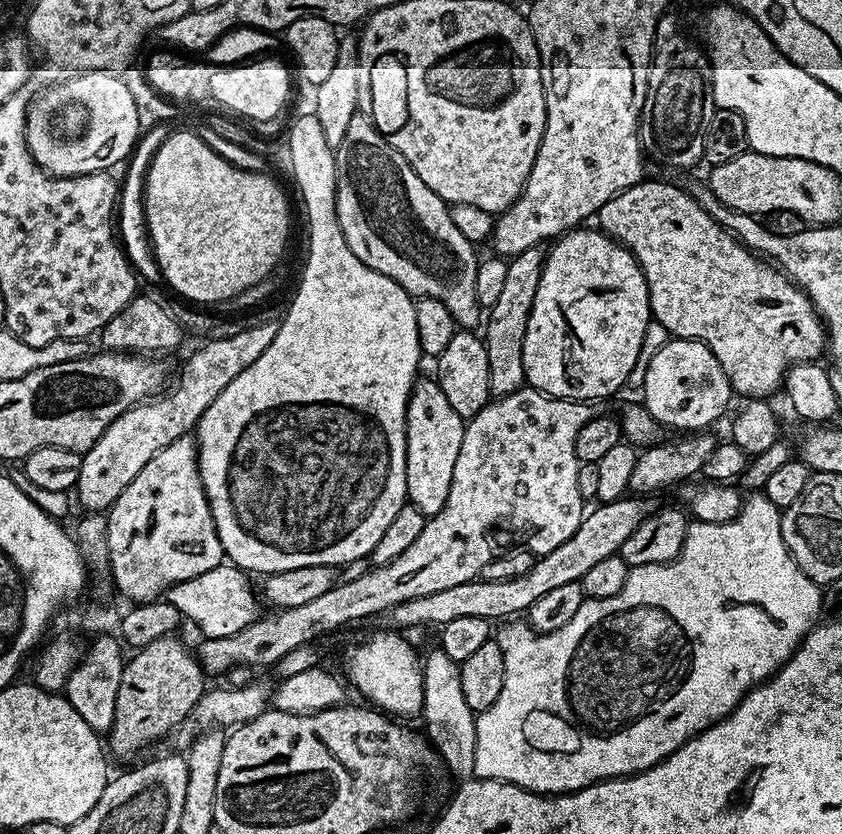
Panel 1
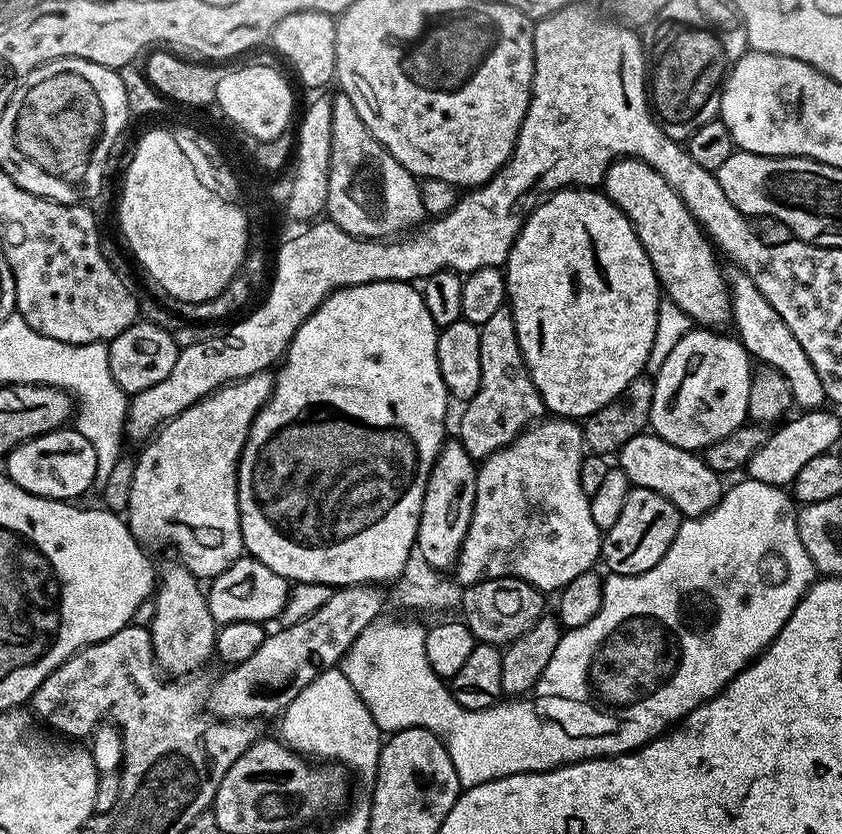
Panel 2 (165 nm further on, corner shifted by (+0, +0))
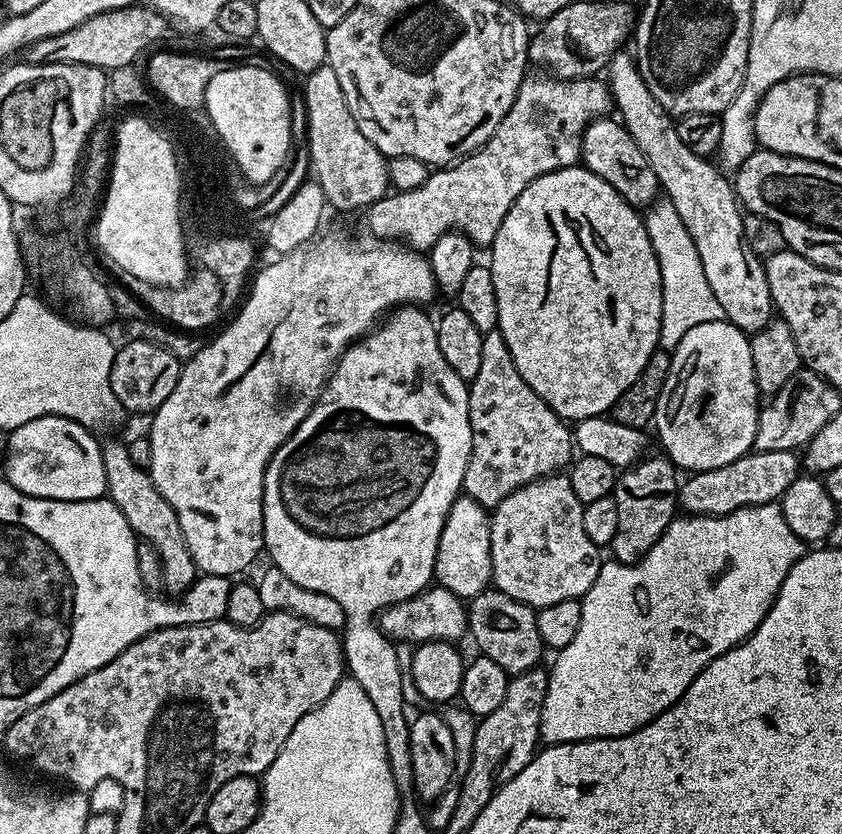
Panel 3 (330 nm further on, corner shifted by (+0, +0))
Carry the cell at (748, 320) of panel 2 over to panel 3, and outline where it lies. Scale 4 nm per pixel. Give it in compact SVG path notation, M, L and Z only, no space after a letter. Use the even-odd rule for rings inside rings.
M621 50L613 55L607 71L606 82L615 109L620 112L621 123L634 142L638 142L638 150L646 154L650 166L654 166L654 174L667 200L678 210L678 218L682 218L686 230L690 230L694 250L698 250L698 258L702 258L702 274L706 274L714 298L722 305L724 319L745 334L762 330L774 319L774 305L761 257L746 246L742 234L744 212L733 181L729 177L727 180L725 173L712 165L711 159L694 154L694 150L678 138L676 120L651 94L629 51Z

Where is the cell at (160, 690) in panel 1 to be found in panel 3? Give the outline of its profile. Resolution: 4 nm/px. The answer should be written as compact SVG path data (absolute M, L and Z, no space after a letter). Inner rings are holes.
M105 439L100 453L108 483L107 499L111 500L114 506L118 506L118 510L122 510L126 522L130 522L137 537L152 545L157 558L160 559L163 591L168 594L185 592L195 582L198 569L190 554L190 546L186 546L186 538L182 534L182 522L178 522L174 506L170 506L170 502L166 502L162 494L158 494L151 475L145 469L134 466L128 453L127 443L123 439L121 441Z

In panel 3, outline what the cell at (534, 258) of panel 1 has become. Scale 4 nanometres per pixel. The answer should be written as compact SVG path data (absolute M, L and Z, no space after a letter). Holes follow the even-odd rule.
M500 331L485 332L482 338L482 367L470 381L468 390L472 453L464 475L463 495L474 498L484 508L496 508L514 490L530 482L540 480L567 469L574 460L572 428L552 409L537 392L530 390L526 378L518 374L514 358L510 358L510 346Z

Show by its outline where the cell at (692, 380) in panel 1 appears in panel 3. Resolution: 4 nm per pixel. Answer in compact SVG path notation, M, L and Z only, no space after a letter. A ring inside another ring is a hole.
M725 319L702 322L702 326L694 326L694 330L690 330L686 338L678 342L671 358L670 374L666 378L666 386L662 386L654 421L656 436L665 448L661 449L668 459L677 469L688 468L687 471L693 473L726 466L753 451L752 443L760 417L762 396L754 378L752 341L745 332Z

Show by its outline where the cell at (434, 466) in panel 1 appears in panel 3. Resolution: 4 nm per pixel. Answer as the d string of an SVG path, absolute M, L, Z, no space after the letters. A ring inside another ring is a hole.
M461 494L450 506L450 514L446 514L446 522L438 538L438 554L432 574L439 587L450 590L450 594L465 602L482 594L492 584L490 512L474 502L474 498Z

